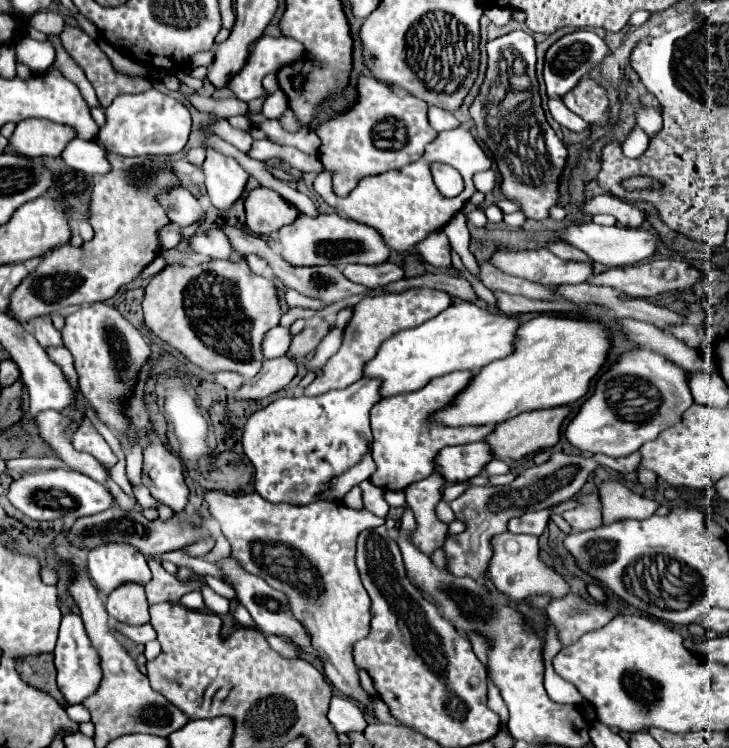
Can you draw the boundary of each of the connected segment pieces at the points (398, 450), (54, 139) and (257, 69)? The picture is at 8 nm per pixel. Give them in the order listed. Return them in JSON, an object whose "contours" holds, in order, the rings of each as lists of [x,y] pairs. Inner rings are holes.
{"contours":[[[[454,372],[454,376],[432,380],[432,384],[420,388],[418,392],[384,398],[380,404],[372,408],[370,412],[372,434],[374,434],[372,458],[376,464],[376,472],[370,478],[372,484],[384,490],[404,490],[408,484],[424,480],[432,474],[432,468],[434,468],[432,460],[444,446],[478,442],[492,432],[492,426],[446,428],[440,424],[430,424],[428,420],[428,416],[434,410],[454,400],[454,396],[470,382],[470,378],[472,378],[472,372]]],[[[30,118],[16,124],[16,130],[8,142],[20,156],[60,156],[64,146],[72,140],[72,134],[74,132],[68,126],[42,118]]],[[[262,36],[258,38],[246,66],[236,76],[230,78],[228,88],[236,94],[238,100],[244,102],[262,98],[266,96],[262,78],[268,72],[278,72],[280,68],[296,62],[298,58],[302,58],[302,54],[304,46],[298,40]]]]}

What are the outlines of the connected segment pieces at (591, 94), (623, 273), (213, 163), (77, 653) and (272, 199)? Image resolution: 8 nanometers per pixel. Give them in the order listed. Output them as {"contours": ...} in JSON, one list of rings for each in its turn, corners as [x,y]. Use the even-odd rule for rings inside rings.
{"contours":[[[[582,78],[562,102],[586,122],[610,122],[608,90],[598,80]]],[[[654,260],[654,262],[646,262],[646,264],[638,264],[638,266],[620,266],[620,268],[608,268],[602,274],[592,276],[588,282],[596,284],[596,286],[610,286],[614,290],[618,290],[620,294],[632,296],[632,298],[650,298],[662,292],[670,292],[670,290],[684,290],[694,286],[698,280],[702,280],[704,276],[690,268],[686,262],[682,260]]],[[[206,148],[202,170],[210,202],[218,210],[228,210],[244,192],[248,172],[232,156],[224,156],[214,148]]],[[[78,614],[62,616],[58,644],[56,644],[54,654],[56,654],[56,670],[58,670],[58,688],[68,706],[80,704],[86,696],[96,692],[96,688],[100,684],[100,666],[98,666],[100,658],[98,658],[96,650],[90,646],[82,618]]],[[[254,188],[246,200],[246,224],[254,234],[272,234],[296,220],[298,210],[270,188]]]]}

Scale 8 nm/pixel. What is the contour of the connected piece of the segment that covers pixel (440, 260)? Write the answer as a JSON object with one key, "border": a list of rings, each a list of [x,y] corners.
{"border":[[[442,230],[430,234],[424,242],[420,242],[420,246],[416,244],[416,250],[420,252],[420,256],[434,268],[440,270],[450,270],[452,268],[452,260],[450,260],[450,242],[446,238],[446,234]]]}

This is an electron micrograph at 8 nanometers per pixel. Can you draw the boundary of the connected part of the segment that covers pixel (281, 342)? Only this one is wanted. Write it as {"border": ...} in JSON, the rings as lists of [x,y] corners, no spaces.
{"border":[[[276,326],[272,330],[266,332],[264,336],[264,344],[262,344],[262,352],[264,352],[264,360],[272,360],[272,356],[284,356],[290,344],[290,334],[288,328]]]}

